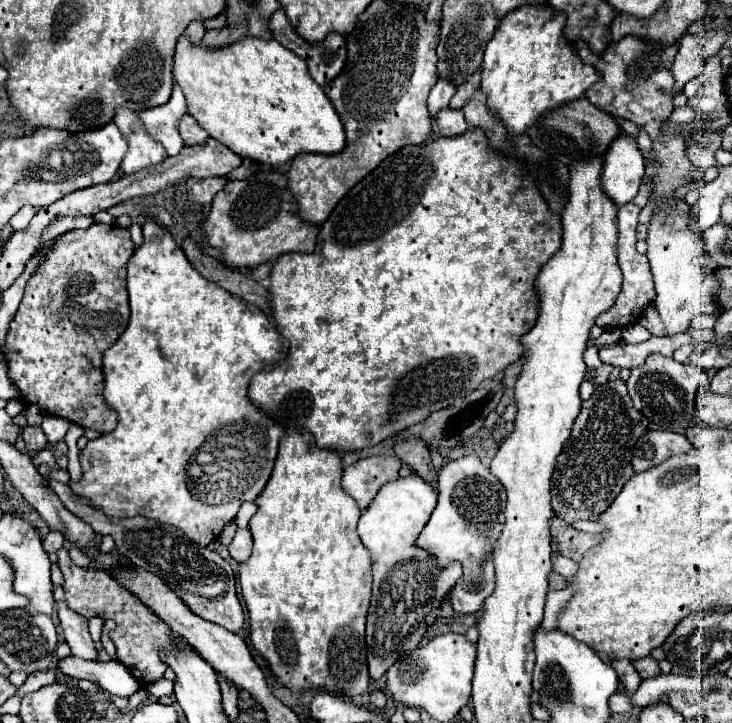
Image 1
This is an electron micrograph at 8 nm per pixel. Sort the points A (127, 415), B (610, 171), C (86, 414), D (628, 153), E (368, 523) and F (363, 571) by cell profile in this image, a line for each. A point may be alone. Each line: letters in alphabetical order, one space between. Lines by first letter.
A
B D
C
E
F

